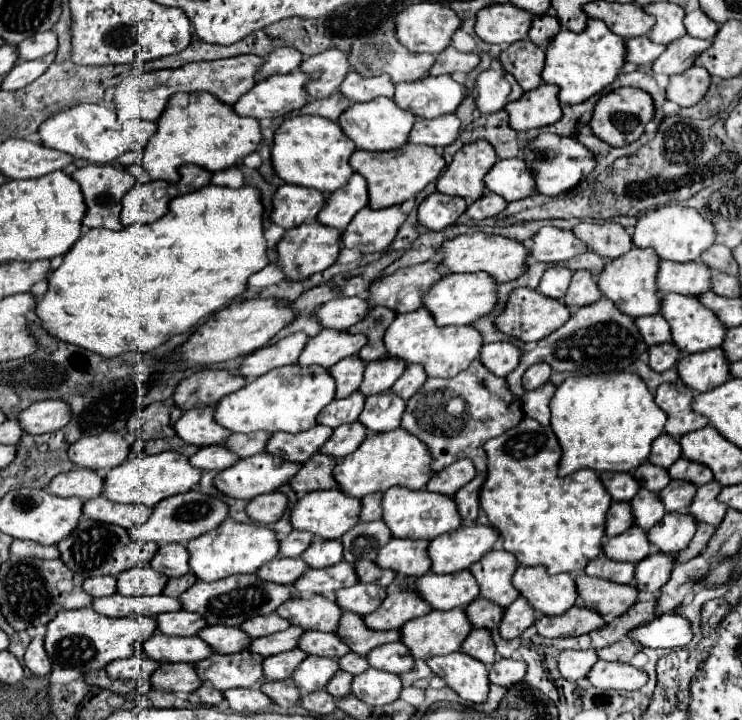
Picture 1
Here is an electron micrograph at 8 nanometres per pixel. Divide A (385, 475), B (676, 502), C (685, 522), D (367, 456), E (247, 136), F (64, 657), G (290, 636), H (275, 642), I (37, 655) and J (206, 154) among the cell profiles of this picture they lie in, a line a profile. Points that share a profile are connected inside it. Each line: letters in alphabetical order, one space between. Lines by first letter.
A D
B
C
E J
F
G H
I

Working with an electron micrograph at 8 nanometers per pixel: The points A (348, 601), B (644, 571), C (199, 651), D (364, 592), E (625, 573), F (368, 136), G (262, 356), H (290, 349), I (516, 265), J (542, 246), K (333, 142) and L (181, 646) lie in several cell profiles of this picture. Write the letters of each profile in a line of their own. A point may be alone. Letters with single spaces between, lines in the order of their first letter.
A D
B
C L
E
F
G H
I
J
K

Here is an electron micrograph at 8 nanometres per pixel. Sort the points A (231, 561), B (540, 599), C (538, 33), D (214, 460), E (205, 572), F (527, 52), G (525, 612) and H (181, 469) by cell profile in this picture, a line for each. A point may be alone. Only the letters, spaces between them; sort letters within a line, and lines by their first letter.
A E
B
C
D
F
G
H

